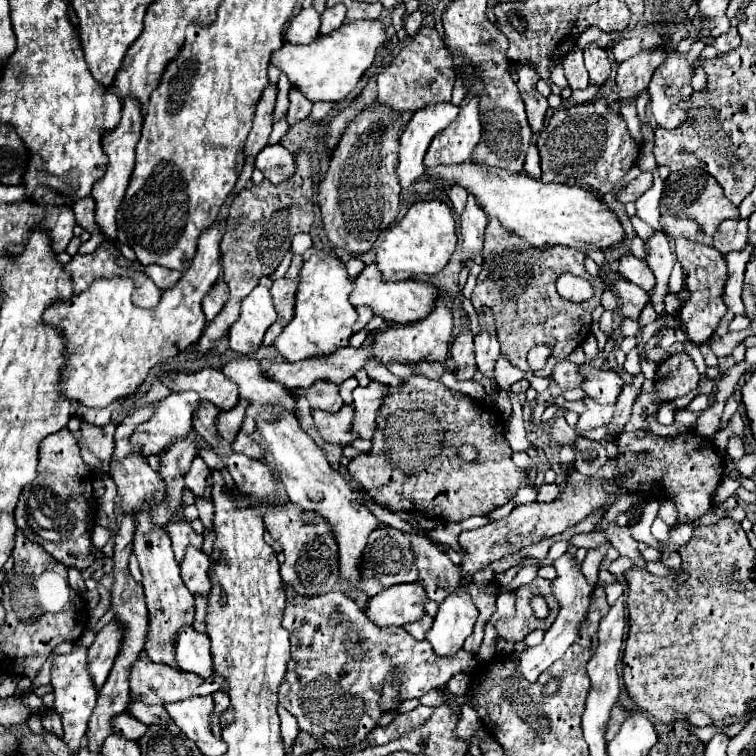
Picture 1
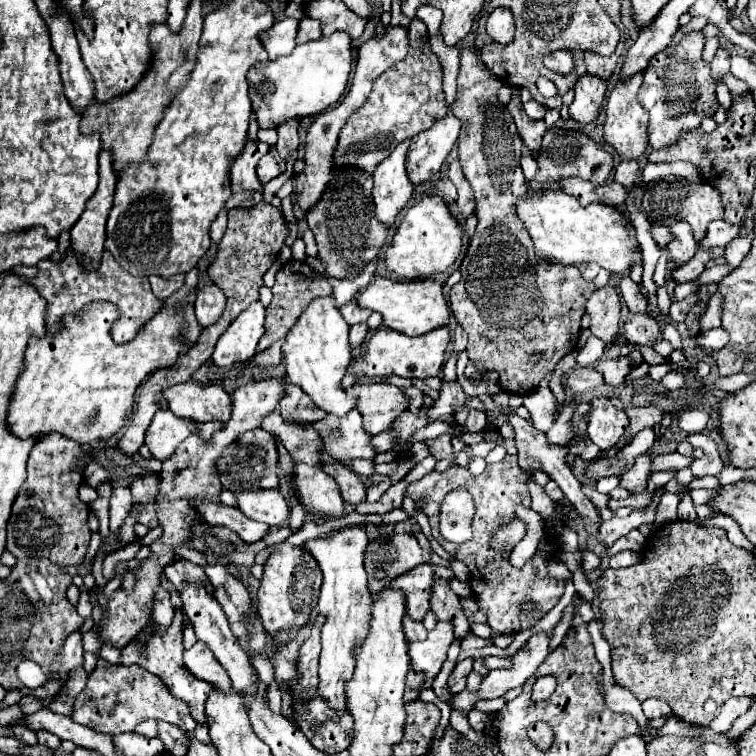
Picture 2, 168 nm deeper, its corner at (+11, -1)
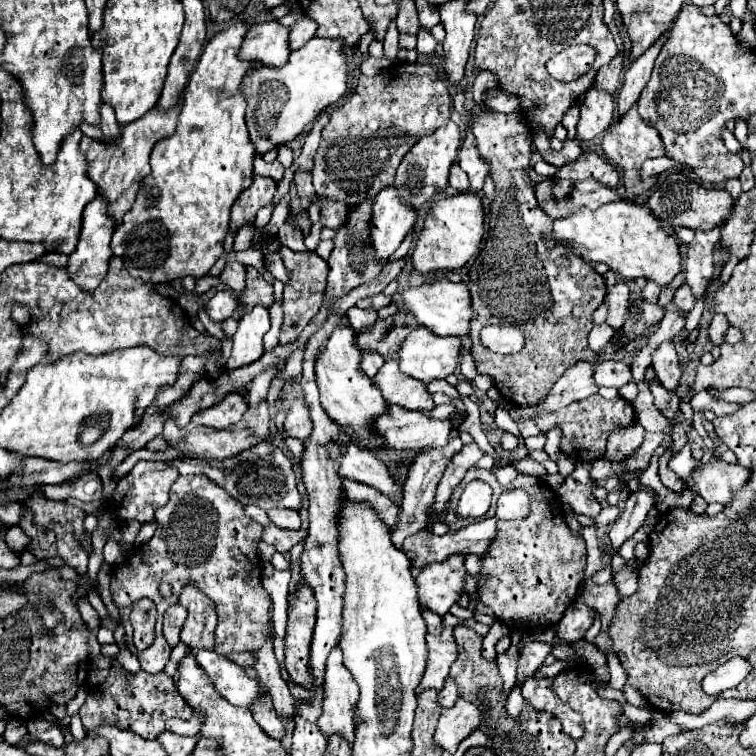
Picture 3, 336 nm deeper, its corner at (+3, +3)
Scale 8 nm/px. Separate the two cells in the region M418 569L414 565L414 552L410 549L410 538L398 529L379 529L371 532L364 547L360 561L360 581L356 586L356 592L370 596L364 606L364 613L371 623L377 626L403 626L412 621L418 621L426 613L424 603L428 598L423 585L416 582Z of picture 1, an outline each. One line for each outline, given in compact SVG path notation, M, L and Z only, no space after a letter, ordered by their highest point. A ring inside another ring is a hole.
M379 529L371 532L360 561L360 581L356 592L375 596L395 585L416 582L418 569L414 565L414 552L410 549L410 538L398 529Z
M403 583L370 596L364 613L377 626L403 626L421 619L426 613L424 603L427 598L420 583Z

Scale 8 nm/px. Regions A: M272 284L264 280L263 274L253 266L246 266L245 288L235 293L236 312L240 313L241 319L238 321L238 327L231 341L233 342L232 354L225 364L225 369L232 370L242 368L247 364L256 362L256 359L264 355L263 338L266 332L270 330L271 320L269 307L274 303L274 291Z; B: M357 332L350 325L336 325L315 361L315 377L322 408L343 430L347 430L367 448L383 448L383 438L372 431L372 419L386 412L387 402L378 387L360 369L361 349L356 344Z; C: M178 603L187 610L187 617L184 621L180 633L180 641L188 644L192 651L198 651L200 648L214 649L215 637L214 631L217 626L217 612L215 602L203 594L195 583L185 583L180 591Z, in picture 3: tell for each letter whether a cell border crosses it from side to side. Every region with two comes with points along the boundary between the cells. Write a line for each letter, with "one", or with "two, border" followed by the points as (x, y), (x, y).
A: two, border (268, 307), (258, 303), (250, 311), (241, 315)
B: one
C: one

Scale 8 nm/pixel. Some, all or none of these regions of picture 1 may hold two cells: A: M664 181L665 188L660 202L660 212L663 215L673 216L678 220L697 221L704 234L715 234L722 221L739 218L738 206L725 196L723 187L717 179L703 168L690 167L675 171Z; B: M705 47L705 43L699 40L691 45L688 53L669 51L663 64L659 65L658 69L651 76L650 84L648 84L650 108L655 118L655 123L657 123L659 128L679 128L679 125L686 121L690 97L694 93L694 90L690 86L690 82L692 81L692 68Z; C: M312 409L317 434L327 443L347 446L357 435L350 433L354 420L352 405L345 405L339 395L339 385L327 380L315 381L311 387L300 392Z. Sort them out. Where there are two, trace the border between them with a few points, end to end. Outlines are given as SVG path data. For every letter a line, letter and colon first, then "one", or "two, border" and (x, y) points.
A: one
B: one
C: two, border (344, 404), (335, 411), (312, 410)

